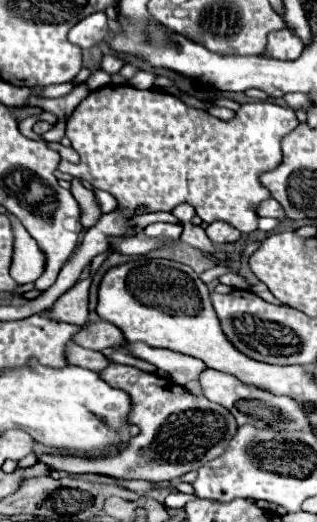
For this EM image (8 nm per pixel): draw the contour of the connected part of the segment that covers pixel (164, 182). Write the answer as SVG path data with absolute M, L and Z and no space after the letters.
M106 85L98 91L92 91L70 115L66 123L66 137L78 151L80 163L61 160L58 169L88 181L94 189L108 191L112 197L116 197L118 211L124 217L134 217L138 207L144 207L144 213L172 213L176 205L190 203L206 225L224 221L236 227L240 233L252 233L258 227L256 207L260 201L270 197L268 189L260 183L260 173L272 171L280 165L280 141L284 135L296 129L296 125L296 113L290 107L280 107L274 103L246 103L240 107L234 119L220 121L206 111L184 105L180 99L164 91L140 91L130 85Z

